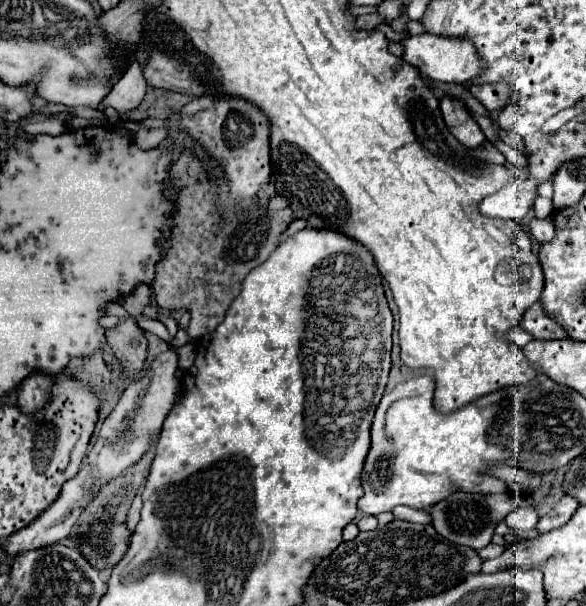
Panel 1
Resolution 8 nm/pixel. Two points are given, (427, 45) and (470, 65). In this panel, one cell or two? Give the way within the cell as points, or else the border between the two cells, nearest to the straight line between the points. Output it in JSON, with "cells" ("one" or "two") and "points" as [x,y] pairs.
{"cells":"one","points":[[452,71],[466,75]]}

